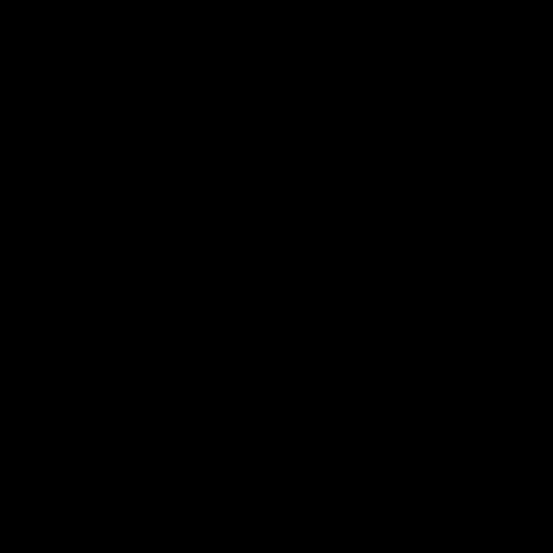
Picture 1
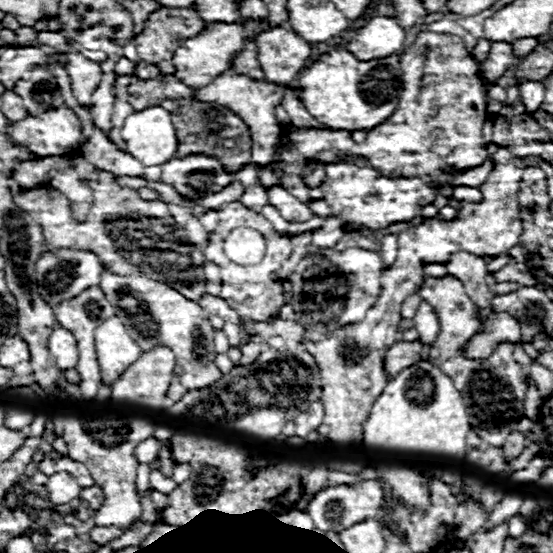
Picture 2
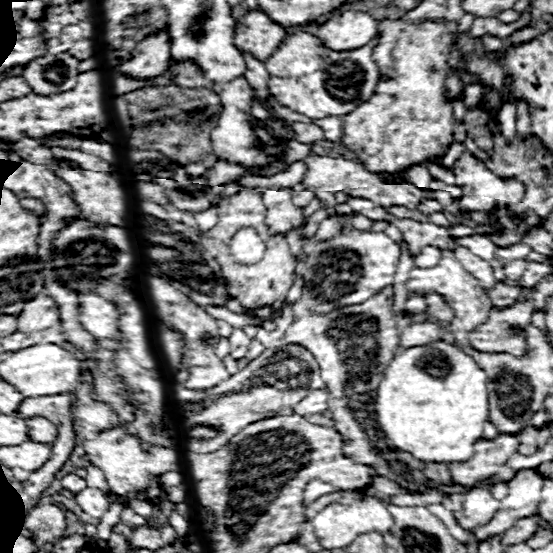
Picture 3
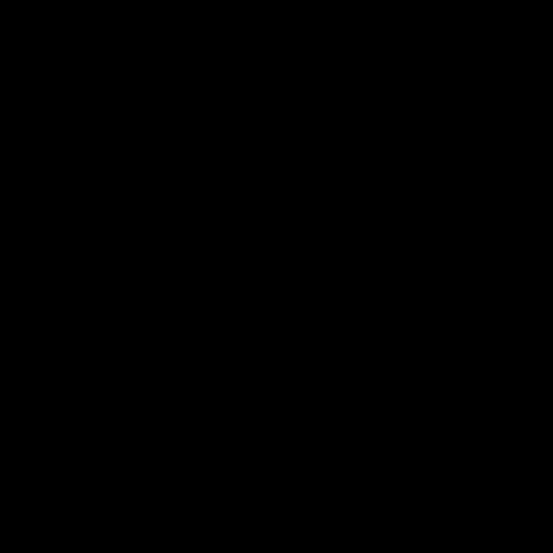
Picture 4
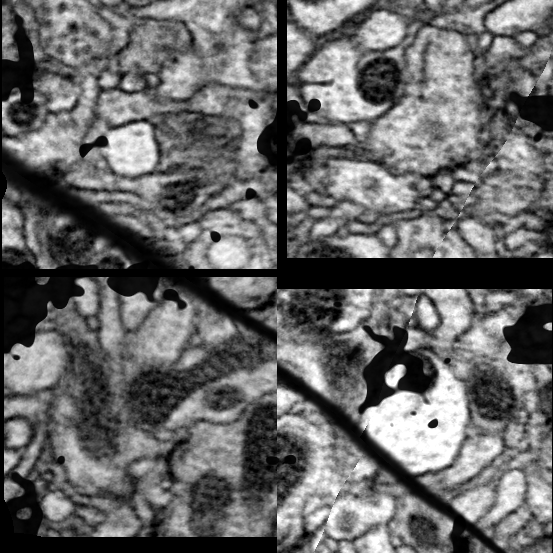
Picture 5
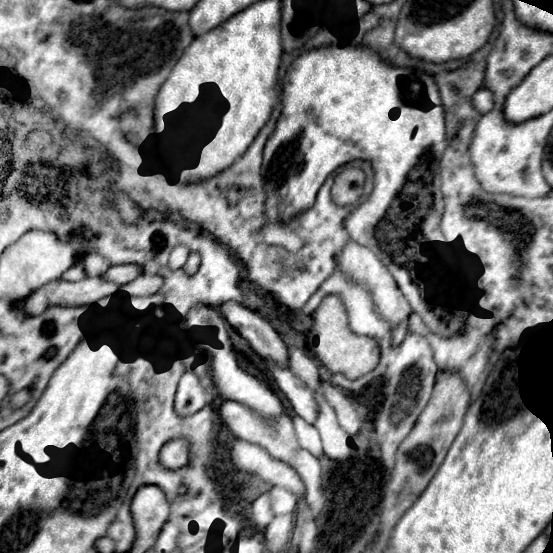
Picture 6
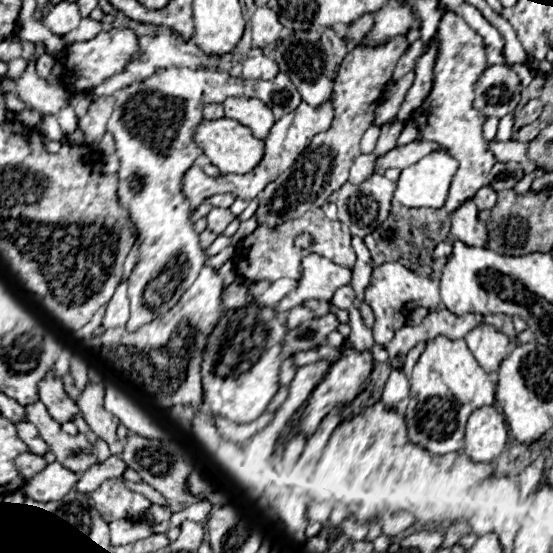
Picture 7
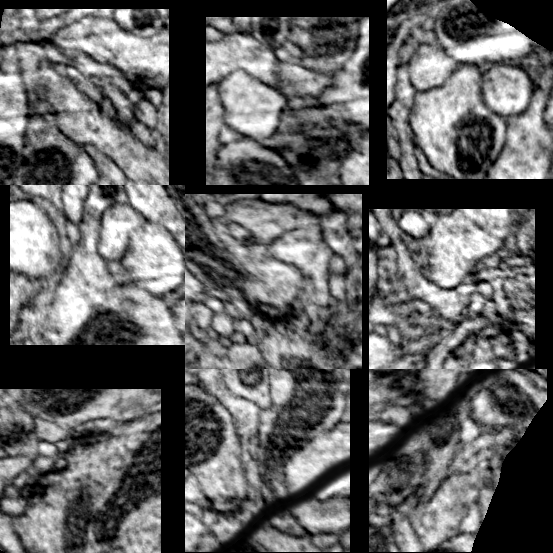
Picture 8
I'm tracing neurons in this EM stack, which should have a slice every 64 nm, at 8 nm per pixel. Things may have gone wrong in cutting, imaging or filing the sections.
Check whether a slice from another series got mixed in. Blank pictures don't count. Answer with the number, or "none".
6

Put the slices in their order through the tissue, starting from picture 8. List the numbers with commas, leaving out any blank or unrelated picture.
8, 7, 3, 5, 2

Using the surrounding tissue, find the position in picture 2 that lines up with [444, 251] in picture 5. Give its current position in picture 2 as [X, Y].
[433, 288]

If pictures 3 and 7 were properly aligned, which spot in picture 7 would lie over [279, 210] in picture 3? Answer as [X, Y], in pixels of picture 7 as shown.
[332, 275]

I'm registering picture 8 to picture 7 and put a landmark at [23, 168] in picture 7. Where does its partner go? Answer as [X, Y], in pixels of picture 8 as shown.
[70, 493]

